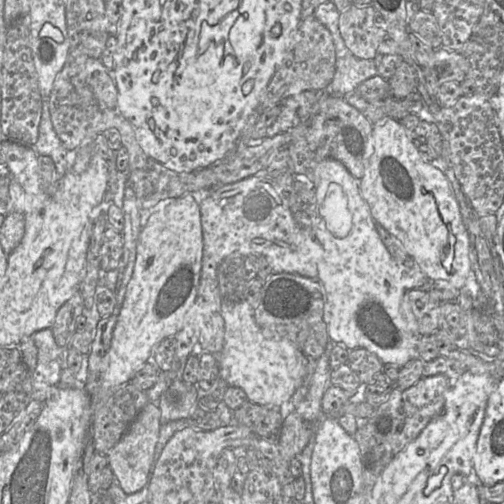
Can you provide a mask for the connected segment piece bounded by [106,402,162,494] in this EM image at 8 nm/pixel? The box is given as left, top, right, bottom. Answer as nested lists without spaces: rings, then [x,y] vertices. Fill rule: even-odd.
[[[149,402],[136,416],[127,432],[107,453],[107,463],[114,479],[126,494],[140,491],[147,482],[148,472],[154,459],[155,447],[161,428],[160,410],[156,403]]]

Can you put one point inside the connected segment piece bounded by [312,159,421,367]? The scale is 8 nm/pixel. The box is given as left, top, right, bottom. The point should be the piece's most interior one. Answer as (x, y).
(365, 305)

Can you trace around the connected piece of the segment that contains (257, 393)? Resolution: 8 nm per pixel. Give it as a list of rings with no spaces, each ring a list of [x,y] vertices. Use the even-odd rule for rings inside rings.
[[[244,301],[221,305],[224,320],[224,344],[217,355],[219,376],[229,386],[241,388],[249,401],[275,408],[285,408],[307,375],[308,357],[293,343],[265,335],[257,325],[254,310]]]

